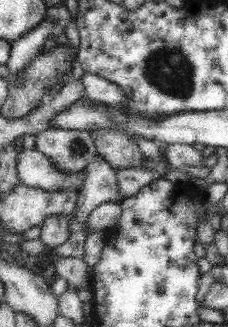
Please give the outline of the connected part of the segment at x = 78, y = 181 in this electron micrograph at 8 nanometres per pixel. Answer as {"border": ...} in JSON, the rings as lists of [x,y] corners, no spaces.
{"border":[[[26,150],[18,158],[21,184],[46,192],[79,192],[86,184],[84,171],[64,173],[52,164],[50,158],[36,150]]]}

